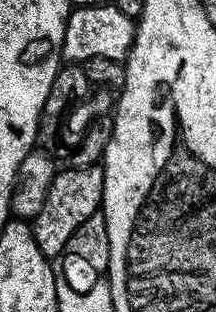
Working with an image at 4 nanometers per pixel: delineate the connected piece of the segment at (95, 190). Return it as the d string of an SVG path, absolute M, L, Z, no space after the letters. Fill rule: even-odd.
M102 165L71 166L56 173L53 184L49 184L49 196L45 196L45 208L33 220L33 229L37 248L49 259L66 251L69 236L89 220L89 216L100 213L103 204L103 168Z

